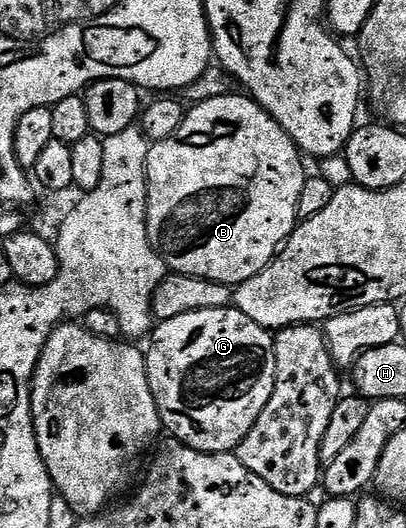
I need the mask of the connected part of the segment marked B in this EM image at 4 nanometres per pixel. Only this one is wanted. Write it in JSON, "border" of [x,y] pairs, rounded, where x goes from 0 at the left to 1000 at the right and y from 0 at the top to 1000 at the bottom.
{"border":[[[606,178],[525,184],[473,205],[426,259],[369,273],[362,447],[429,519],[495,525],[576,547],[653,511],[727,436],[727,390],[761,324],[746,318],[749,295],[702,244]]]}

